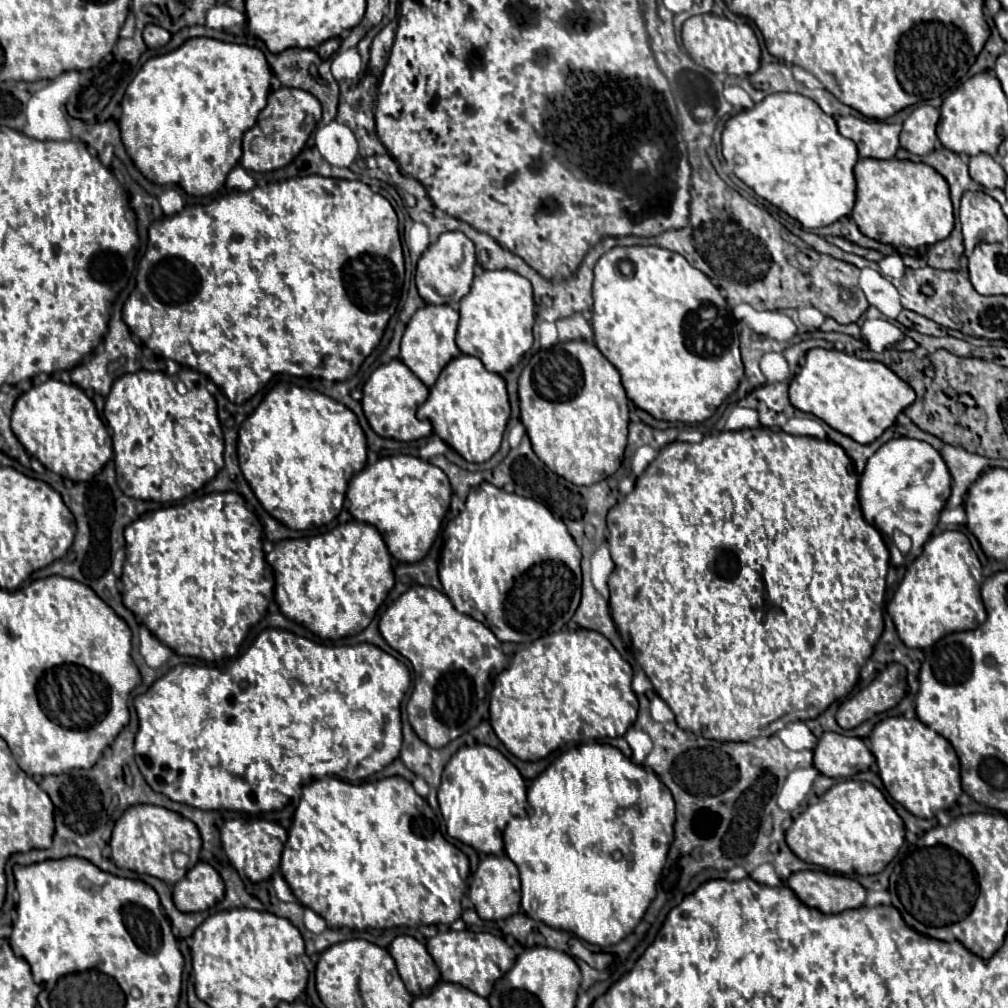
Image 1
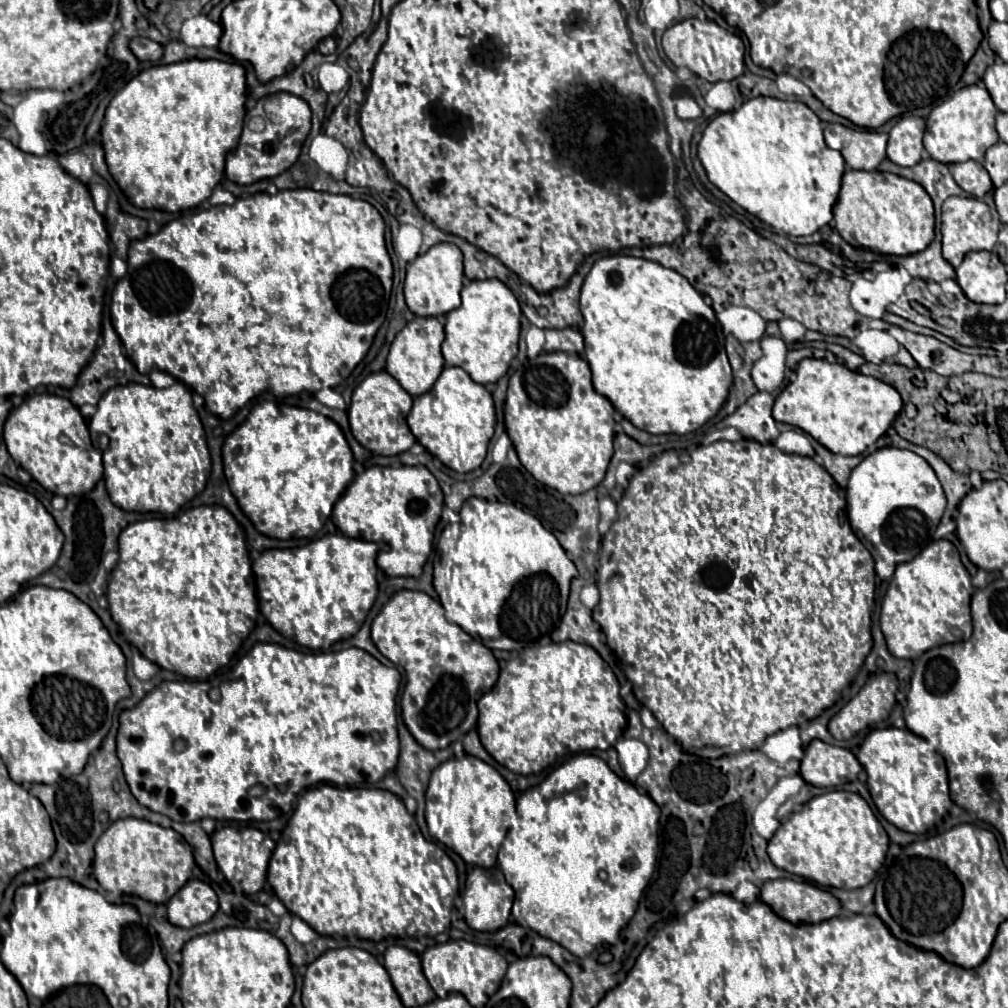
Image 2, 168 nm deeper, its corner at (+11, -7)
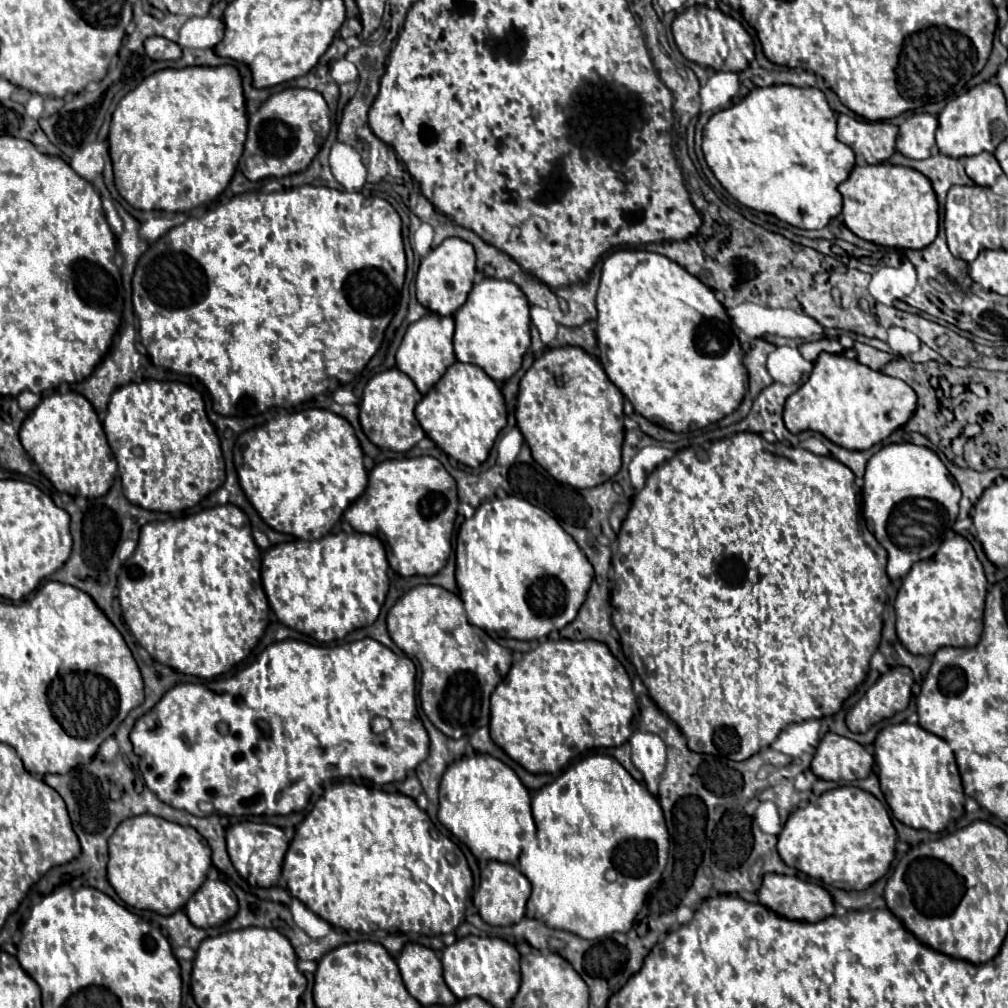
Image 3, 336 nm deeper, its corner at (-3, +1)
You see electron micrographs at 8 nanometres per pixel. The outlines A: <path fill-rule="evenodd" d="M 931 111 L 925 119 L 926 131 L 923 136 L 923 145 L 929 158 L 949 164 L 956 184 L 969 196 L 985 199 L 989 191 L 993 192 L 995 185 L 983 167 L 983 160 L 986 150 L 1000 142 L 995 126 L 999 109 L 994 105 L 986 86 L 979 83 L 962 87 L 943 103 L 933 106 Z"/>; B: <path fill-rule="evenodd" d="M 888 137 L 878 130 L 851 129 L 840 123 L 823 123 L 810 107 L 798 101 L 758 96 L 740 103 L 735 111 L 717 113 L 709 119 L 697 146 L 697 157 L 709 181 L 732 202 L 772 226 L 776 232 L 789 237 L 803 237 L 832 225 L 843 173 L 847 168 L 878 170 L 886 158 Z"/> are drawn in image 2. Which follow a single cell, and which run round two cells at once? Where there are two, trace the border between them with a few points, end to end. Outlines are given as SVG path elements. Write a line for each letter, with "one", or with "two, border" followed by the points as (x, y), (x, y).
A: two, border (982, 164), (978, 160), (971, 159), (950, 165)
B: two, border (824, 123), (822, 126), (824, 141), (841, 154), (847, 167)

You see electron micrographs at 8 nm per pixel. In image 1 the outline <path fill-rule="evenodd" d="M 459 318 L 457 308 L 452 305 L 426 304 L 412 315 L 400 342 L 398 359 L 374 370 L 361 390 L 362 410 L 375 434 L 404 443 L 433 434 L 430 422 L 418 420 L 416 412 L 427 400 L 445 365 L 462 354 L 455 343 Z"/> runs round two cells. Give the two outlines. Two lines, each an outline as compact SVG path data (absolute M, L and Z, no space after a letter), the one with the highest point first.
M426 304L406 324L405 333L400 342L400 355L398 359L431 389L445 365L462 354L455 343L459 322L457 308L452 305Z
M400 359L391 360L383 366L380 365L365 381L361 391L360 403L367 422L373 428L373 432L381 438L412 443L433 434L430 422L418 420L416 415L417 408L427 400L430 389Z

